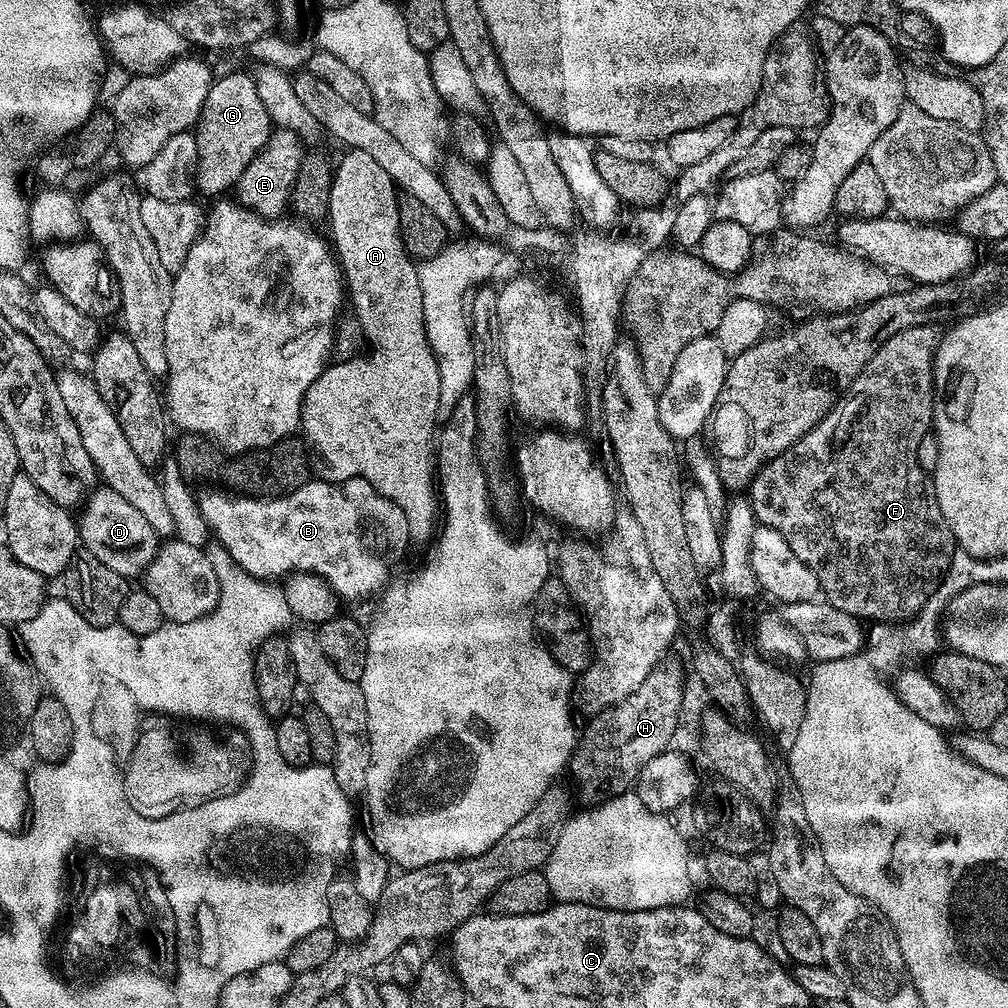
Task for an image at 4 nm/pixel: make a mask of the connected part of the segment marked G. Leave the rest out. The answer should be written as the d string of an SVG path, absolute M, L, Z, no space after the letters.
M244 72L217 75L210 86L210 94L206 94L206 102L194 129L200 159L195 187L211 198L227 193L224 192L227 188L228 191L235 189L238 178L242 178L242 170L246 170L266 146L273 131L272 118L258 94L255 75L248 73L247 76Z

